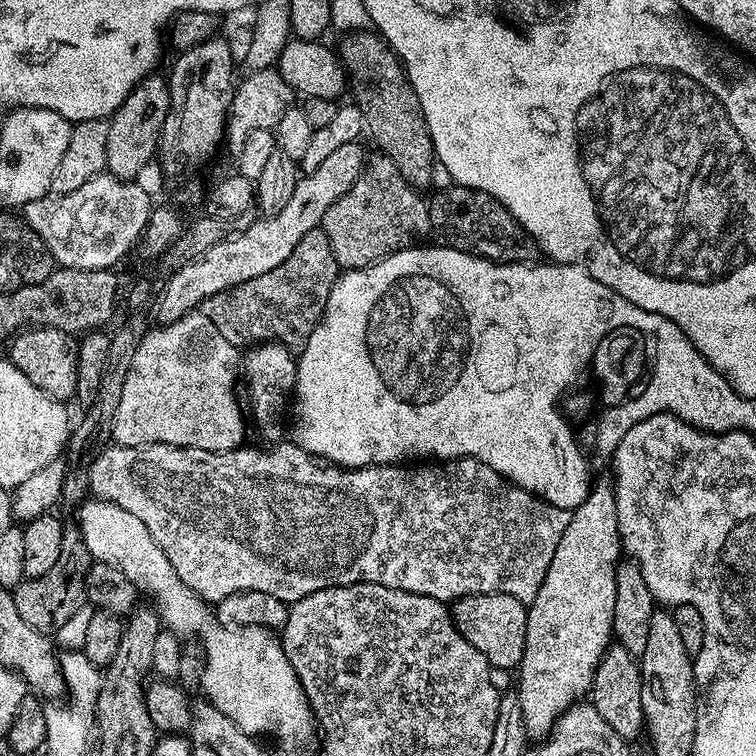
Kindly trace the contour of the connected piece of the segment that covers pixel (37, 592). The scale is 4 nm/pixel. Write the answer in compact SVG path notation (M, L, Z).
M68 526L62 538L62 554L58 554L58 562L46 574L38 578L26 578L12 592L14 606L18 606L18 614L22 614L22 622L34 630L45 634L54 634L70 618L74 618L74 610L86 604L86 574L93 563L92 555L86 550L86 542L80 536L80 529Z

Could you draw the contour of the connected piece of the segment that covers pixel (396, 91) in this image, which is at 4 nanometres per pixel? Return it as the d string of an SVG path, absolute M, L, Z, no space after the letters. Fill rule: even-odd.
M352 30L339 39L338 55L350 81L350 96L352 92L351 99L362 110L367 131L370 136L372 132L377 146L396 165L405 182L417 190L424 190L432 180L432 164L434 168L437 163L436 151L418 94L414 94L400 57L383 36L372 30Z

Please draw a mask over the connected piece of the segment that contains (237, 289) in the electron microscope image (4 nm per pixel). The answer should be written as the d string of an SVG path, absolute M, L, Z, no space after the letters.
M322 227L312 230L296 246L280 266L258 278L250 278L205 300L202 311L226 342L237 346L253 346L276 341L291 350L299 349L310 338L314 326L326 310L330 290L342 269L334 258L334 250Z

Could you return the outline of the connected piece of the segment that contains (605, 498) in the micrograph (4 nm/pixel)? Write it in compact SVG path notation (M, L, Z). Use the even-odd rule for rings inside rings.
M597 479L591 490L586 494L586 500L582 506L571 509L572 517L570 526L562 533L562 538L558 538L558 550L554 550L554 558L550 562L550 570L546 570L546 578L542 578L542 587L538 589L538 594L533 598L532 603L527 605L528 621L526 622L526 650L518 669L518 684L520 688L518 695L522 708L522 718L525 719L525 730L529 737L544 738L552 731L556 720L561 716L571 704L583 701L591 693L592 679L598 670L598 662L602 654L613 643L614 633L612 630L612 619L614 618L614 590L616 589L616 565L622 559L622 545L620 543L620 531L618 530L618 510L616 509L616 489L611 483Z

